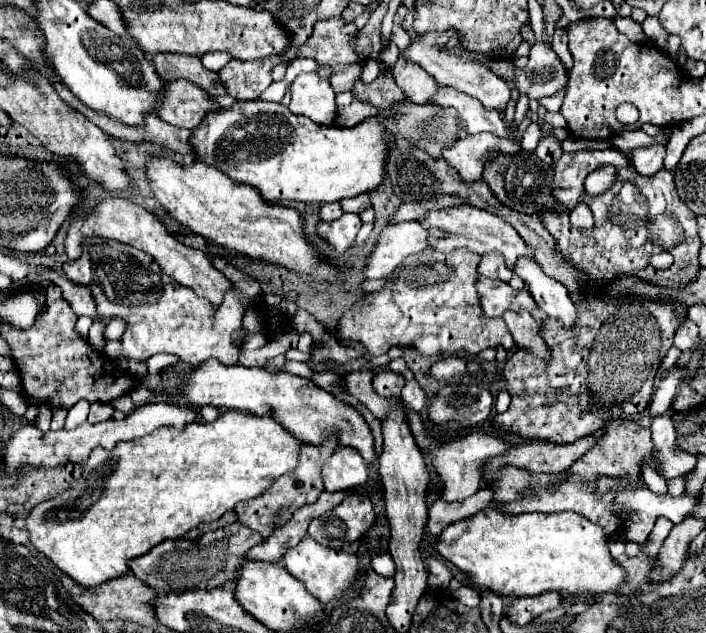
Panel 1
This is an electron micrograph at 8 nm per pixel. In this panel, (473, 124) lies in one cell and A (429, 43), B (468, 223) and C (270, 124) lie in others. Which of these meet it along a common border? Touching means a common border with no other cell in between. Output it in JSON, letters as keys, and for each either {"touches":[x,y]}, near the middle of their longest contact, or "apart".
{"A":{"touches":[474,97]},"B":"apart","C":{"touches":[450,108]}}

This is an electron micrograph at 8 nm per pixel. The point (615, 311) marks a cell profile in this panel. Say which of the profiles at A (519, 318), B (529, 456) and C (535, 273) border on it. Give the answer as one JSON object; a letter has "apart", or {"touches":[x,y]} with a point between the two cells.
{"A":{"touches":[536,355]},"B":{"touches":[560,443]},"C":{"touches":[563,324]}}

